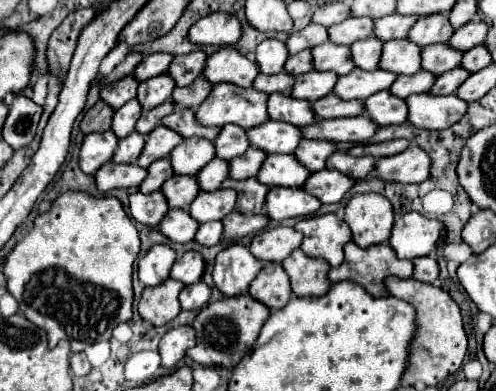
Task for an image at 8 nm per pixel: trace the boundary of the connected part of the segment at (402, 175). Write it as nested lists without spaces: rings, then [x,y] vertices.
[[[410,145],[398,155],[378,159],[376,171],[386,181],[422,183],[430,177],[430,157],[418,145]]]

